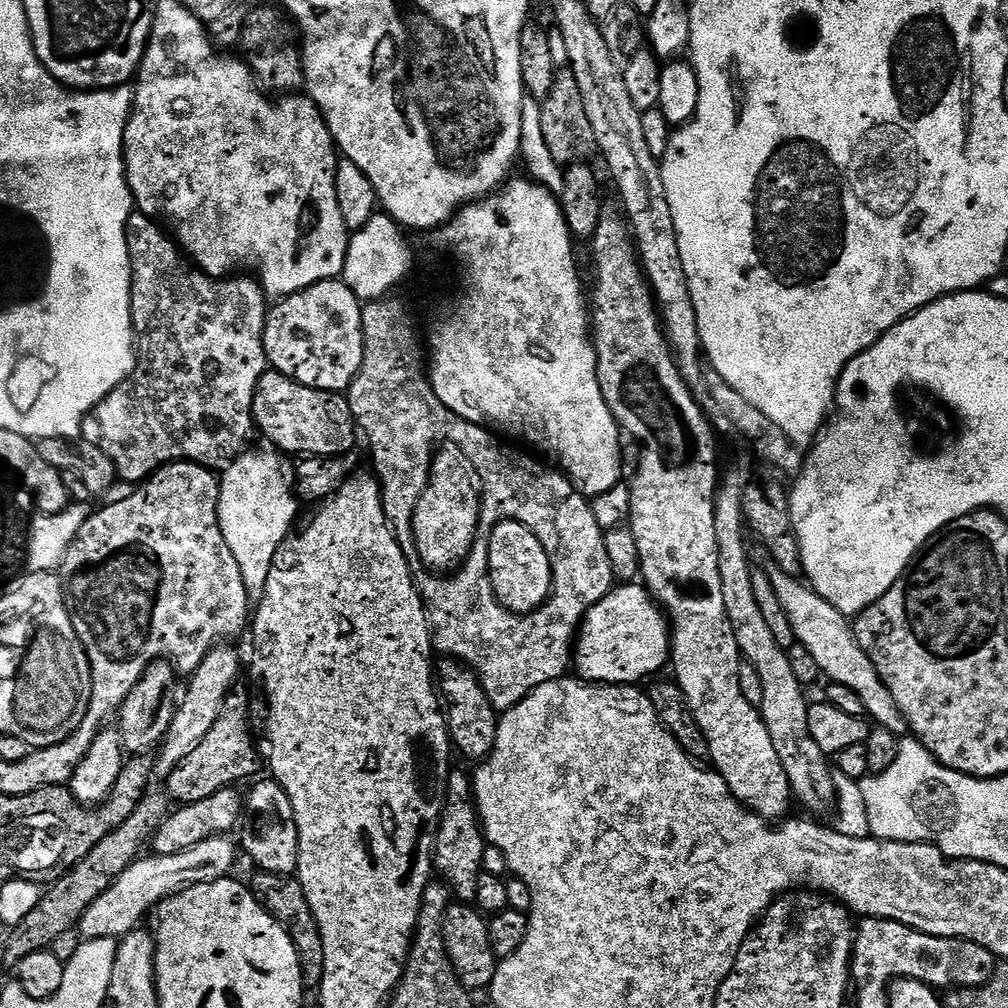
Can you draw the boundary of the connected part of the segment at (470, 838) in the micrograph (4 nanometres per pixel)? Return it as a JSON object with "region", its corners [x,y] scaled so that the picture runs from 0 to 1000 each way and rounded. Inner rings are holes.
{"region":[[[445,765],[440,803],[437,809],[437,822],[433,824],[431,861],[436,872],[443,877],[449,890],[456,895],[471,894],[474,887],[474,871],[479,862],[478,847],[482,840],[476,807],[472,805],[472,786],[468,782],[469,771],[460,766]]]}

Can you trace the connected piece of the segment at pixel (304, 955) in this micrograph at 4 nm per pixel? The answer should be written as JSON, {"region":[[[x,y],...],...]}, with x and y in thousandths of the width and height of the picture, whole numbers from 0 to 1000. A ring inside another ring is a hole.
{"region":[[[255,864],[253,868],[254,870],[248,873],[250,886],[254,888],[254,894],[280,918],[286,930],[292,935],[298,951],[298,965],[302,968],[303,981],[316,981],[323,958],[323,942],[319,938],[319,927],[315,923],[312,903],[308,903],[304,883],[300,883],[297,872],[290,869],[277,869],[271,865],[259,864]]]}

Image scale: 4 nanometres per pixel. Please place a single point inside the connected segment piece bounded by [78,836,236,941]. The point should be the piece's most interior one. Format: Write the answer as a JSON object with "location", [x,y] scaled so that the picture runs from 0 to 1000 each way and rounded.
{"location":[143,878]}

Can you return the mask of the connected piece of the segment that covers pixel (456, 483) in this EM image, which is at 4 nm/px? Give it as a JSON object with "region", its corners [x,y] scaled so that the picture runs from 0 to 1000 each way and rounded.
{"region":[[[441,439],[429,453],[429,469],[425,472],[425,480],[421,489],[415,494],[415,502],[409,515],[409,529],[417,557],[434,569],[444,569],[456,563],[473,539],[472,527],[477,527],[476,490],[478,484],[472,474],[468,459],[453,440]]]}

